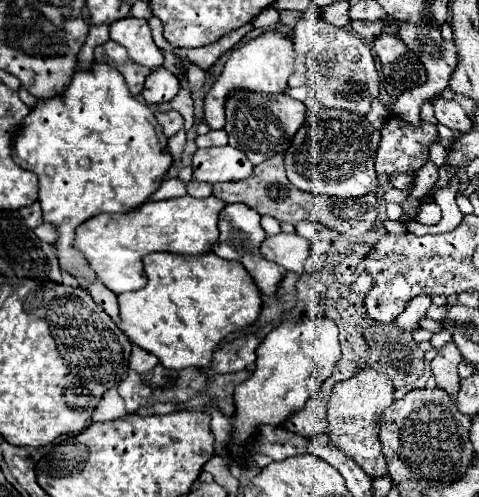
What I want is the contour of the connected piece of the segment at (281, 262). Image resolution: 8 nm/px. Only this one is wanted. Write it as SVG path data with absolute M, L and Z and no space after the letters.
M280 232L274 236L266 236L260 244L260 252L284 270L304 272L304 260L308 258L308 242L296 232Z

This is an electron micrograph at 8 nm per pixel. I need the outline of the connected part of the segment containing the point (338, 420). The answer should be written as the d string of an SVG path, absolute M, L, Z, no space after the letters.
M358 370L352 378L338 382L328 400L328 442L330 446L346 452L368 476L382 478L386 476L386 460L382 454L382 444L378 438L380 422L384 410L394 402L392 382L378 374L376 370Z

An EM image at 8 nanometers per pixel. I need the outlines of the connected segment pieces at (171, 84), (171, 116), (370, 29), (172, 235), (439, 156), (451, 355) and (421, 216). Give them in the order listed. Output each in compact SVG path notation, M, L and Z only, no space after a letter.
M156 68L148 74L144 90L142 90L142 98L148 104L162 104L162 102L170 102L180 90L180 80L166 68Z
M156 110L156 120L160 122L166 138L172 138L178 130L184 128L184 118L182 118L182 114L176 112L176 110L168 110L168 112Z
M354 20L350 22L350 28L360 34L360 38L364 40L372 40L378 34L382 34L382 24L380 22L368 22L368 20Z
M182 196L162 202L144 202L126 214L98 214L76 228L74 248L84 254L92 272L114 294L140 290L146 284L142 256L150 252L204 254L218 236L218 214L224 202L216 196L194 198Z
M434 142L434 144L430 144L430 160L434 162L434 164L444 164L444 160L446 160L446 146L444 146L444 142Z
M450 340L440 352L438 356L432 360L432 374L436 378L436 384L446 390L450 396L454 396L458 392L458 364L462 362L462 354L458 350L458 346L454 344L454 340Z
M434 202L422 204L416 220L423 225L432 226L440 220L440 208Z

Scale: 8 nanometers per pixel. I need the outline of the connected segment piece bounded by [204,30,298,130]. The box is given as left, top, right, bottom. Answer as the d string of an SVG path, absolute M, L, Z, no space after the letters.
M266 30L262 36L250 40L246 46L236 48L226 62L218 82L210 88L210 92L204 98L204 110L206 110L206 124L212 130L220 130L224 126L224 100L228 92L248 88L254 92L264 92L264 94L278 94L288 88L288 78L292 76L296 68L296 50L294 42L290 36L278 32L278 30Z

